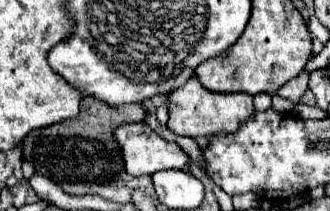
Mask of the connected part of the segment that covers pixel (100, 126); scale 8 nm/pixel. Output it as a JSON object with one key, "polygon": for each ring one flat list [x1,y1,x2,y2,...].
{"polygon":[[83,97,81,113,75,119,31,131,23,139,23,157,35,165,39,175,45,175,55,183,109,183,125,171,119,143,113,135,115,127,123,123,141,123,145,121,145,115,145,105,109,107,95,97]]}

